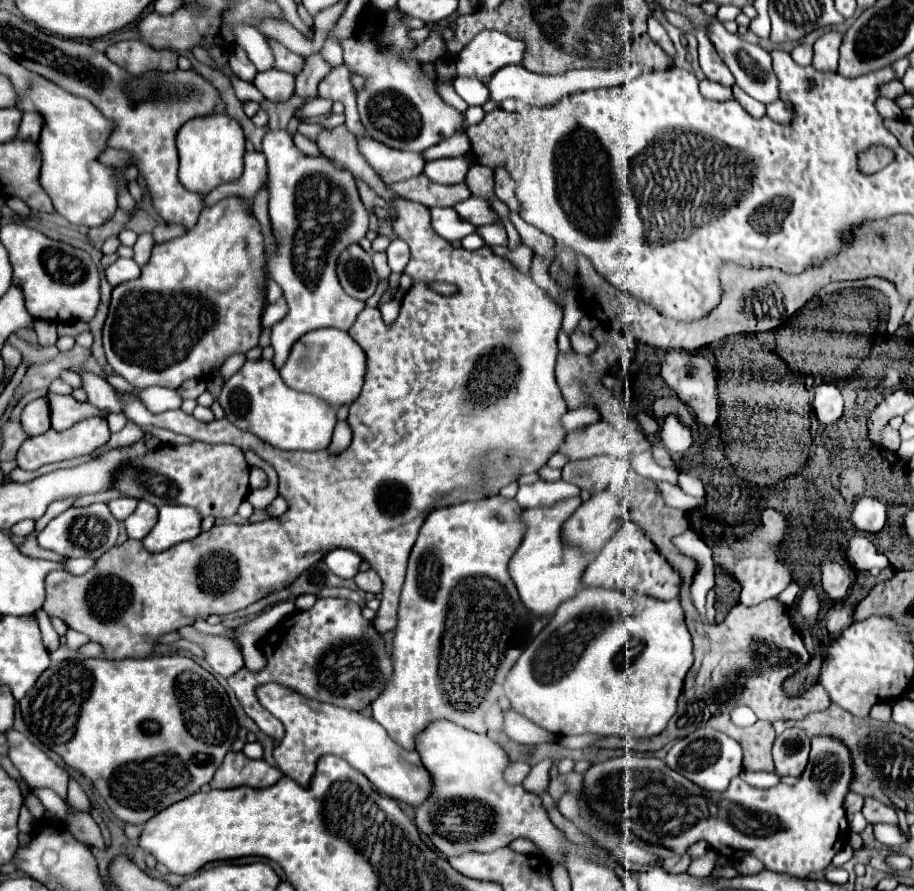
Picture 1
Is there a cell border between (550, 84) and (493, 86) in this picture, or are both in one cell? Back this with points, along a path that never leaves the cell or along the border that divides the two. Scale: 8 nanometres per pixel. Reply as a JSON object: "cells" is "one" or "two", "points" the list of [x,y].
{"cells":"one","points":[[530,83]]}

